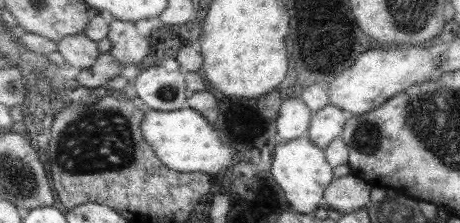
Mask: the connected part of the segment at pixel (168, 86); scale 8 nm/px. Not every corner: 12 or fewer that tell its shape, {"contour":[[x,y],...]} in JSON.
{"contour":[[162,66],[137,76],[136,97],[152,110],[188,101],[183,74]]}

